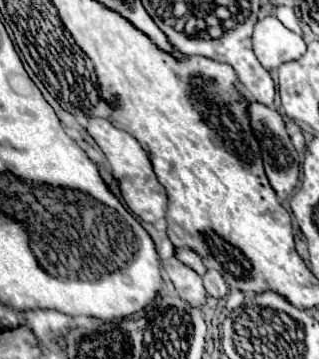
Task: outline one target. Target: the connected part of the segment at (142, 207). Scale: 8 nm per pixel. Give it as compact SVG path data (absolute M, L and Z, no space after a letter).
M92 118L88 122L86 130L96 140L96 144L102 148L102 152L106 154L112 174L114 174L114 178L118 178L120 190L122 190L124 200L128 202L130 210L136 216L140 216L144 222L156 222L156 220L164 218L166 206L168 206L168 194L166 194L164 186L158 182L152 162L150 162L148 154L144 152L144 148L138 144L138 140L134 136L130 136L128 132L112 126L104 118Z

